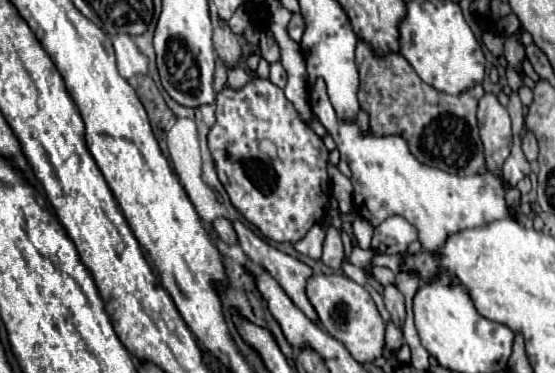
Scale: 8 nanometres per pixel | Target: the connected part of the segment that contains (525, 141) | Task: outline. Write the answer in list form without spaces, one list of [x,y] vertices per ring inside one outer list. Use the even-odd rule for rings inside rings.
[[[526,130],[526,134],[524,134],[524,138],[522,138],[522,150],[524,150],[528,162],[536,160],[536,156],[538,156],[538,140],[536,140],[536,136],[534,136],[532,132],[528,132],[528,130]]]

